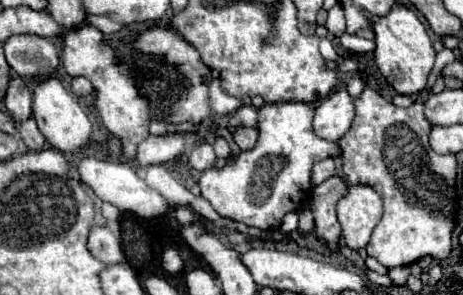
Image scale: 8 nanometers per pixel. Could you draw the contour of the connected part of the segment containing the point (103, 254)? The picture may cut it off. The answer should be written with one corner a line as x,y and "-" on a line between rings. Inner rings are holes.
92,227
90,237
88,237
88,249
98,261
106,265
120,263
122,259
120,241
106,227

